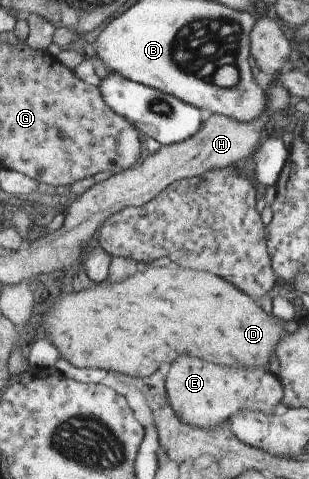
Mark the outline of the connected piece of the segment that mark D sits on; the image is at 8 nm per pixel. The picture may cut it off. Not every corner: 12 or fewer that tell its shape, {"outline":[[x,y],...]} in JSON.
{"outline":[[174,262],[61,292],[62,358],[268,368],[291,323]]}

